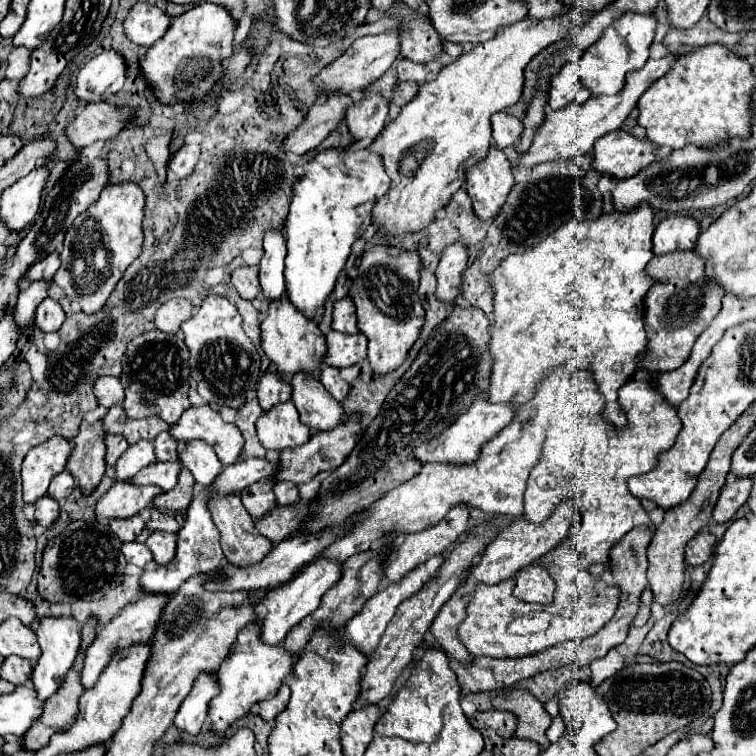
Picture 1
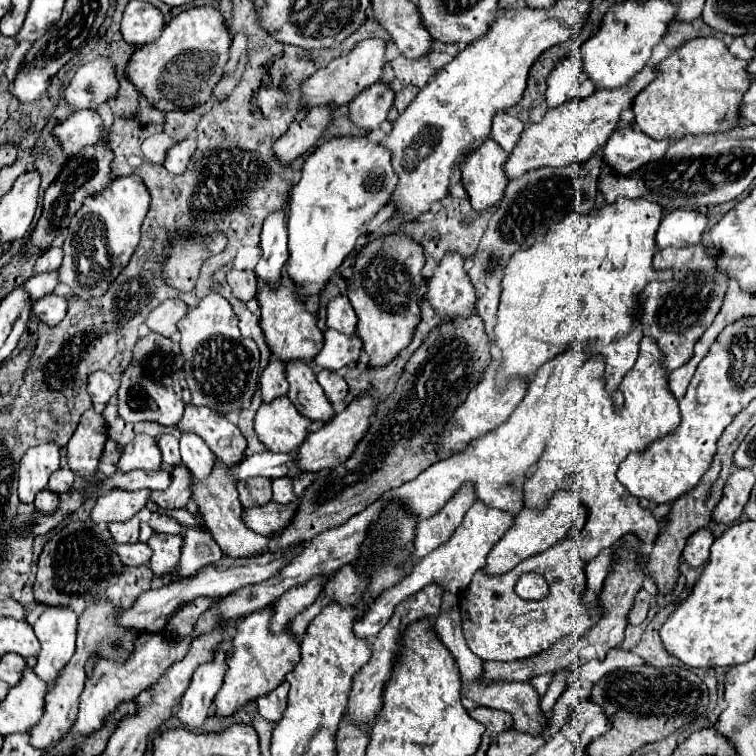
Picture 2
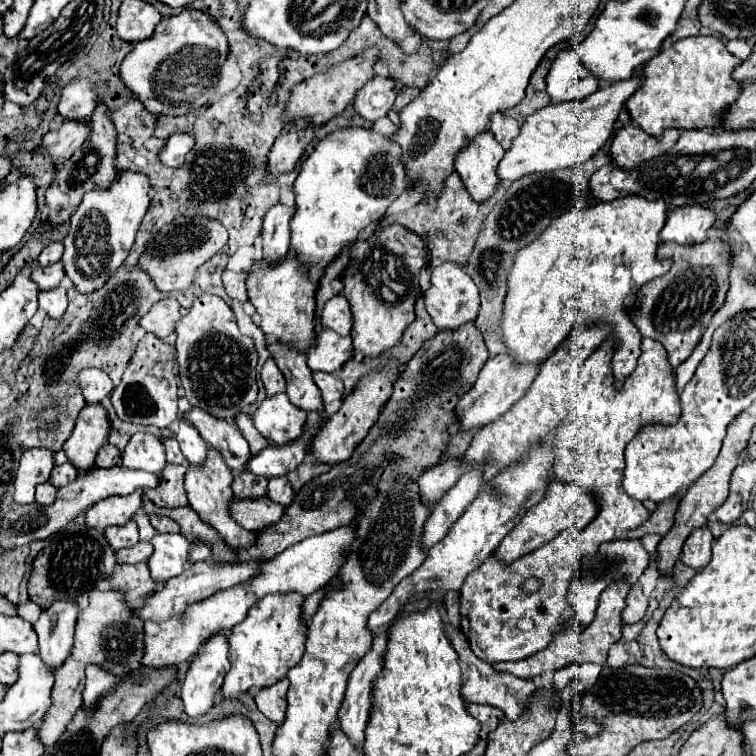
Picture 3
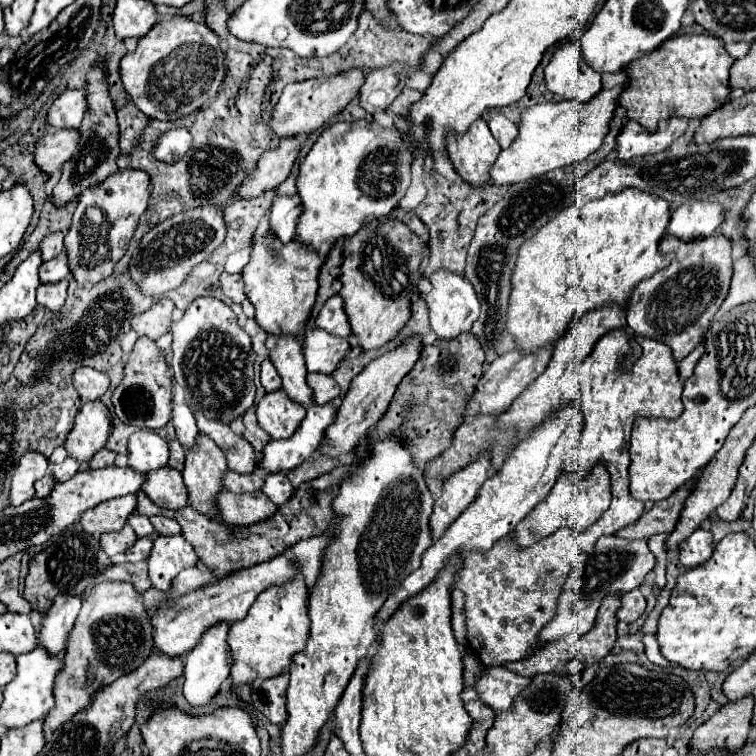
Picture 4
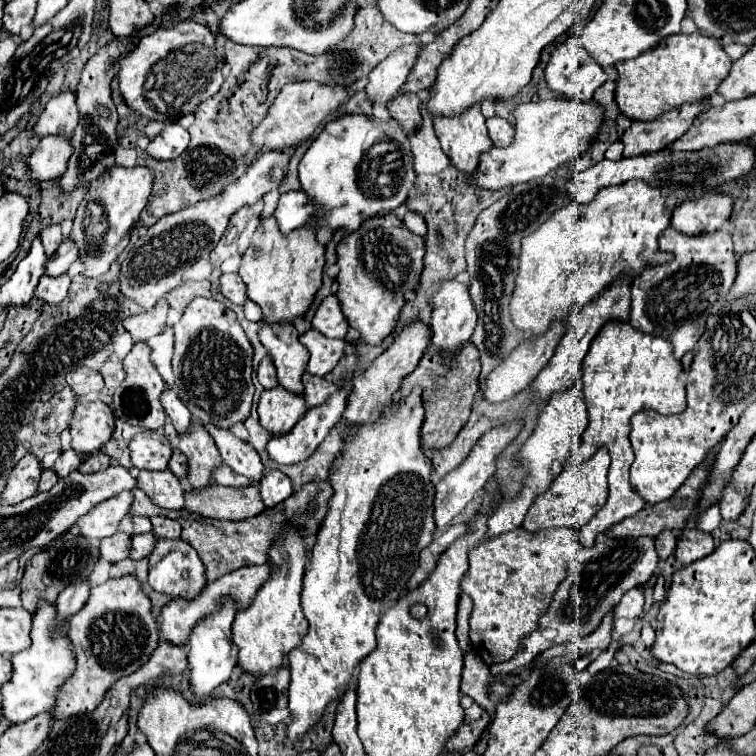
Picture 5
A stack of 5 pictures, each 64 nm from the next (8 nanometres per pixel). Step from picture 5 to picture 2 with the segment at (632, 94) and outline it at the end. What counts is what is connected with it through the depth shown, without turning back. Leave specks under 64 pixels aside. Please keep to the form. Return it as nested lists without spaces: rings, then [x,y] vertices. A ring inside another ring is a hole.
[[[706,36],[706,38],[694,38],[680,48],[672,50],[656,68],[660,68],[660,76],[640,92],[634,102],[632,102],[632,112],[634,112],[634,122],[636,126],[646,132],[654,140],[680,140],[688,134],[718,134],[718,132],[728,132],[734,126],[740,126],[738,106],[744,96],[744,92],[750,86],[750,76],[746,72],[746,60],[740,60],[730,54],[726,44],[720,38]]]

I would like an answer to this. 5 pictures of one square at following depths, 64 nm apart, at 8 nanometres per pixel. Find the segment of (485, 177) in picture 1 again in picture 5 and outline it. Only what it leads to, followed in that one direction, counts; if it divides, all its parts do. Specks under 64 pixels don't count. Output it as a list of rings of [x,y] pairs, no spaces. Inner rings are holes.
[[[474,104],[460,116],[438,116],[432,118],[432,122],[440,146],[450,162],[466,174],[472,174],[478,166],[478,156],[492,148],[480,104]]]

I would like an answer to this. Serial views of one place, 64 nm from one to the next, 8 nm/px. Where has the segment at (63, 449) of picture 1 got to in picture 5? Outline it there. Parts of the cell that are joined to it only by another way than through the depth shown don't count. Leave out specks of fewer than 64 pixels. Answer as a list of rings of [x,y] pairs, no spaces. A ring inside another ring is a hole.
[[[28,454],[24,456],[10,472],[4,492],[2,492],[2,500],[8,504],[20,504],[22,500],[34,496],[38,492],[38,480],[42,474],[42,466],[36,460],[36,456]]]

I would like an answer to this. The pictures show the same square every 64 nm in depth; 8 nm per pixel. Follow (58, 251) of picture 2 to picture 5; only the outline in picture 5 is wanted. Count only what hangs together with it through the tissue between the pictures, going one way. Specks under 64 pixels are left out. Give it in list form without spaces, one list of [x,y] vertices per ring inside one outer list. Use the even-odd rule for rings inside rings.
[[[50,224],[50,226],[44,226],[42,232],[40,232],[40,238],[42,238],[42,244],[44,244],[44,250],[48,256],[52,256],[56,252],[56,248],[60,246],[60,242],[64,240],[62,232],[60,232],[60,224]]]

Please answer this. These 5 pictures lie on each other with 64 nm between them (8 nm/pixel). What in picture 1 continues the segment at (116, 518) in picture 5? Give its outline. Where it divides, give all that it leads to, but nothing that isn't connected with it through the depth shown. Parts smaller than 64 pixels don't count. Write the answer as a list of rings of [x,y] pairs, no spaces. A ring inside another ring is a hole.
[[[114,482],[112,488],[98,500],[96,504],[96,520],[112,520],[112,518],[130,518],[146,508],[156,494],[162,490],[156,486],[134,486],[124,482]]]

